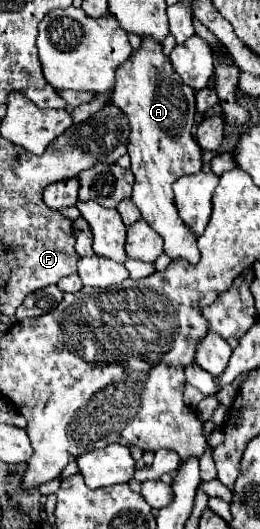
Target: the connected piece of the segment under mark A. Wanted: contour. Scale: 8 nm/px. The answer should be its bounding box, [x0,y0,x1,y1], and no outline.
[112,41,202,263]

